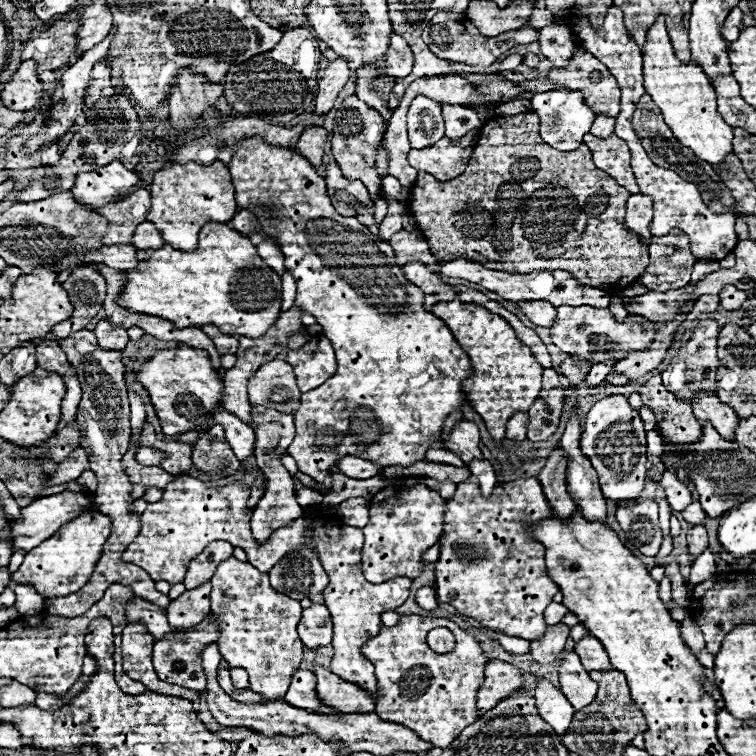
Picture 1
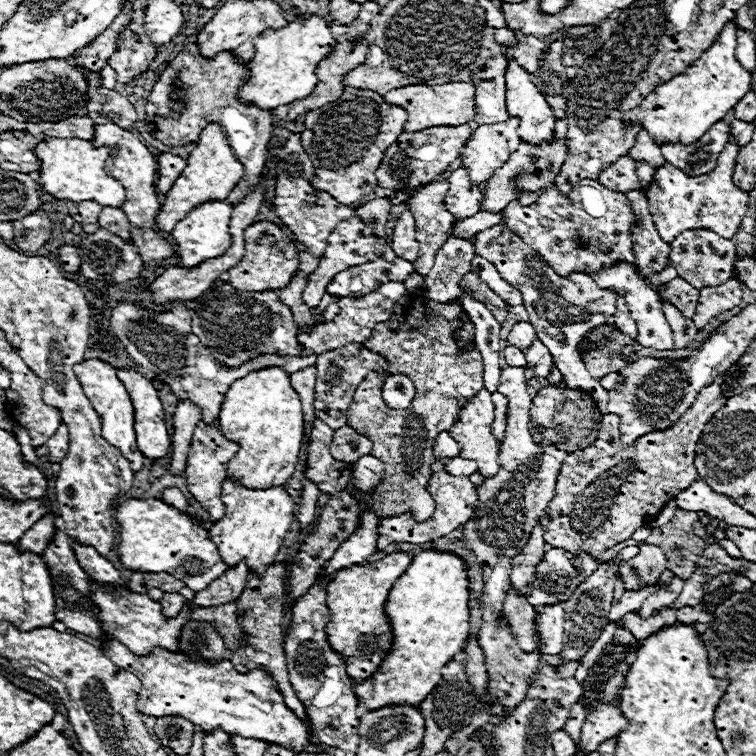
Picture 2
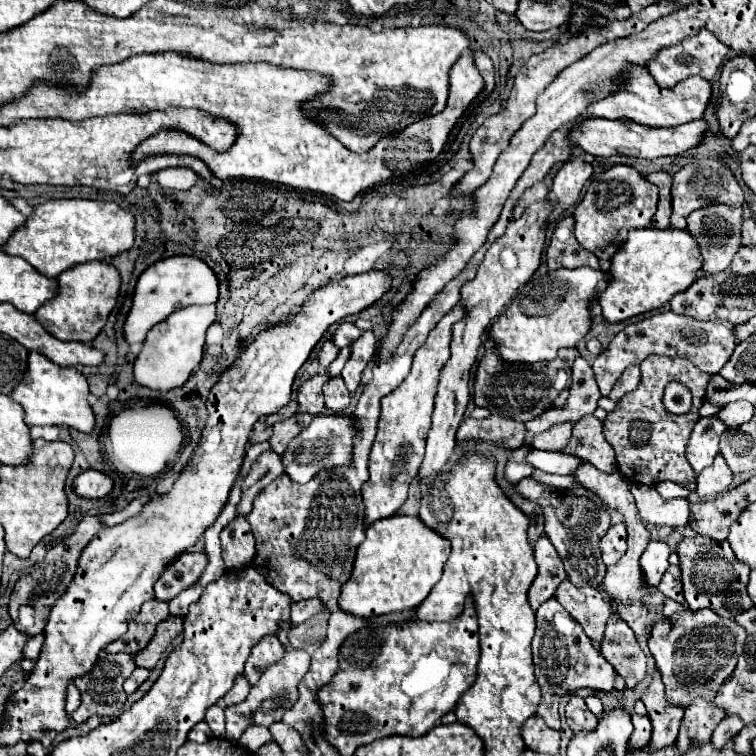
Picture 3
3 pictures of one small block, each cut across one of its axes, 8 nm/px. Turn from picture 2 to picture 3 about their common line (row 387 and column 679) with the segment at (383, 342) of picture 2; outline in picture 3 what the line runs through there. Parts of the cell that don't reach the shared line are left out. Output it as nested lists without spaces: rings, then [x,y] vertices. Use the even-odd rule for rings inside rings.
[[[648,356],[642,364],[642,380],[634,392],[624,394],[616,408],[604,420],[604,438],[616,452],[618,470],[628,482],[654,486],[664,480],[678,484],[692,482],[694,470],[686,458],[686,444],[690,432],[698,422],[698,408],[704,402],[704,390],[710,374],[700,372],[692,362],[684,358],[666,358],[666,356]],[[668,382],[680,382],[692,392],[692,410],[688,414],[670,414],[662,406],[662,394]]]

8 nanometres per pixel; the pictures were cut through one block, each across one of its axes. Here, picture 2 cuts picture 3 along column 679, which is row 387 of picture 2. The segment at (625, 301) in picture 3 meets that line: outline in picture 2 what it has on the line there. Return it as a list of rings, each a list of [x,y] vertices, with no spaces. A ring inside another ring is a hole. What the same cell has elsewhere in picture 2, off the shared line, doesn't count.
[[[272,366],[272,368],[254,370],[246,374],[242,380],[236,380],[226,392],[224,404],[220,408],[218,424],[220,430],[228,436],[228,440],[236,440],[240,444],[240,452],[228,464],[228,476],[236,476],[248,488],[272,488],[286,484],[288,478],[294,474],[304,438],[304,412],[300,406],[298,392],[290,384],[290,374],[284,372],[282,368]]]

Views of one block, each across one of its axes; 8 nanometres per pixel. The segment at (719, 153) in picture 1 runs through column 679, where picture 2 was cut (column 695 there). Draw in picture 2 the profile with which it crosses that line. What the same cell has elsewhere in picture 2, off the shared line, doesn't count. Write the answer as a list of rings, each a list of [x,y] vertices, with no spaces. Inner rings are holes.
[[[734,20],[726,22],[716,42],[702,52],[682,74],[676,74],[668,82],[662,82],[654,92],[650,92],[642,102],[624,112],[624,118],[640,122],[642,128],[658,142],[680,140],[684,144],[696,142],[704,130],[708,130],[716,120],[722,120],[750,90],[752,72],[742,68],[734,56],[738,24]]]

